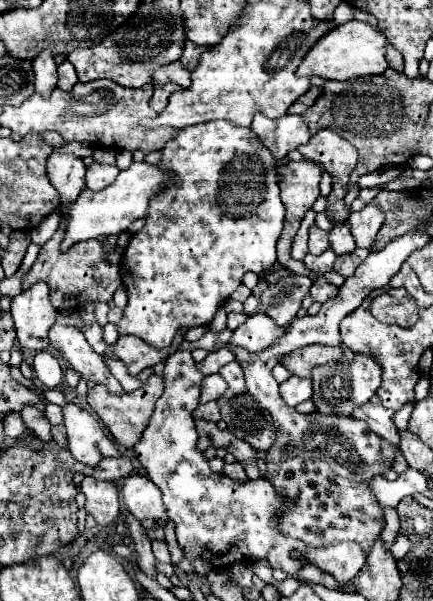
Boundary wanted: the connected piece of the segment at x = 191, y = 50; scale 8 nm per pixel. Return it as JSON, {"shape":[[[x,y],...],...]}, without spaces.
{"shape":[[[187,41],[185,47],[183,47],[183,55],[181,55],[179,63],[183,63],[183,67],[185,67],[187,71],[195,71],[197,61],[199,61],[199,55],[201,55],[203,51],[207,51],[207,47],[197,47],[197,45],[193,45],[191,41]]]}

